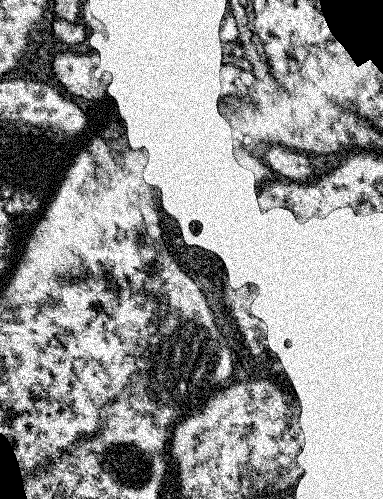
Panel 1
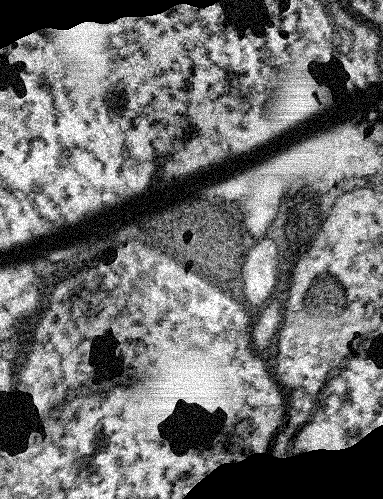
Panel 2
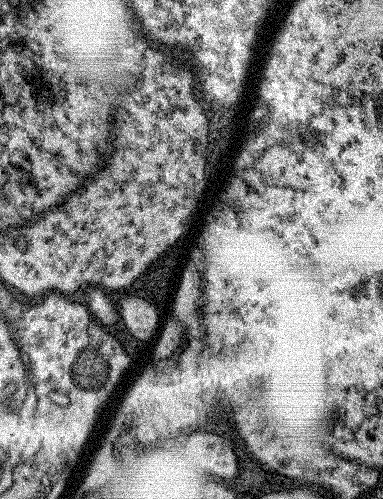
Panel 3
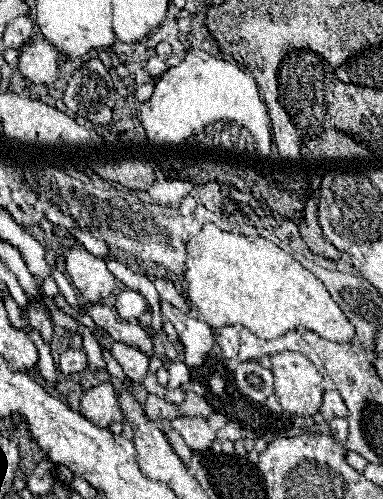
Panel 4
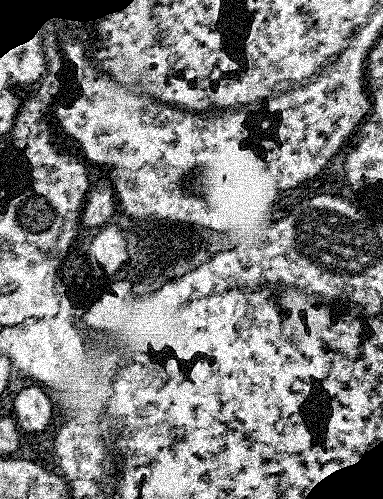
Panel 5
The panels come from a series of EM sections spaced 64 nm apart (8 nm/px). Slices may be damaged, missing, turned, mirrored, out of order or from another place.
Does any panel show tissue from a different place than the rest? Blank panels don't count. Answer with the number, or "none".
4

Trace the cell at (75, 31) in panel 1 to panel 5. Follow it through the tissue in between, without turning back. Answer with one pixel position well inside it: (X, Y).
(5, 440)

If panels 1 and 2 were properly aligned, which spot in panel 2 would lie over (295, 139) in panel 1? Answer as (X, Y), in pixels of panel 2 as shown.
(286, 344)

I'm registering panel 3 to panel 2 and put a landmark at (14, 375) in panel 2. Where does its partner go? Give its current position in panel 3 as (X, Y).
(153, 50)

